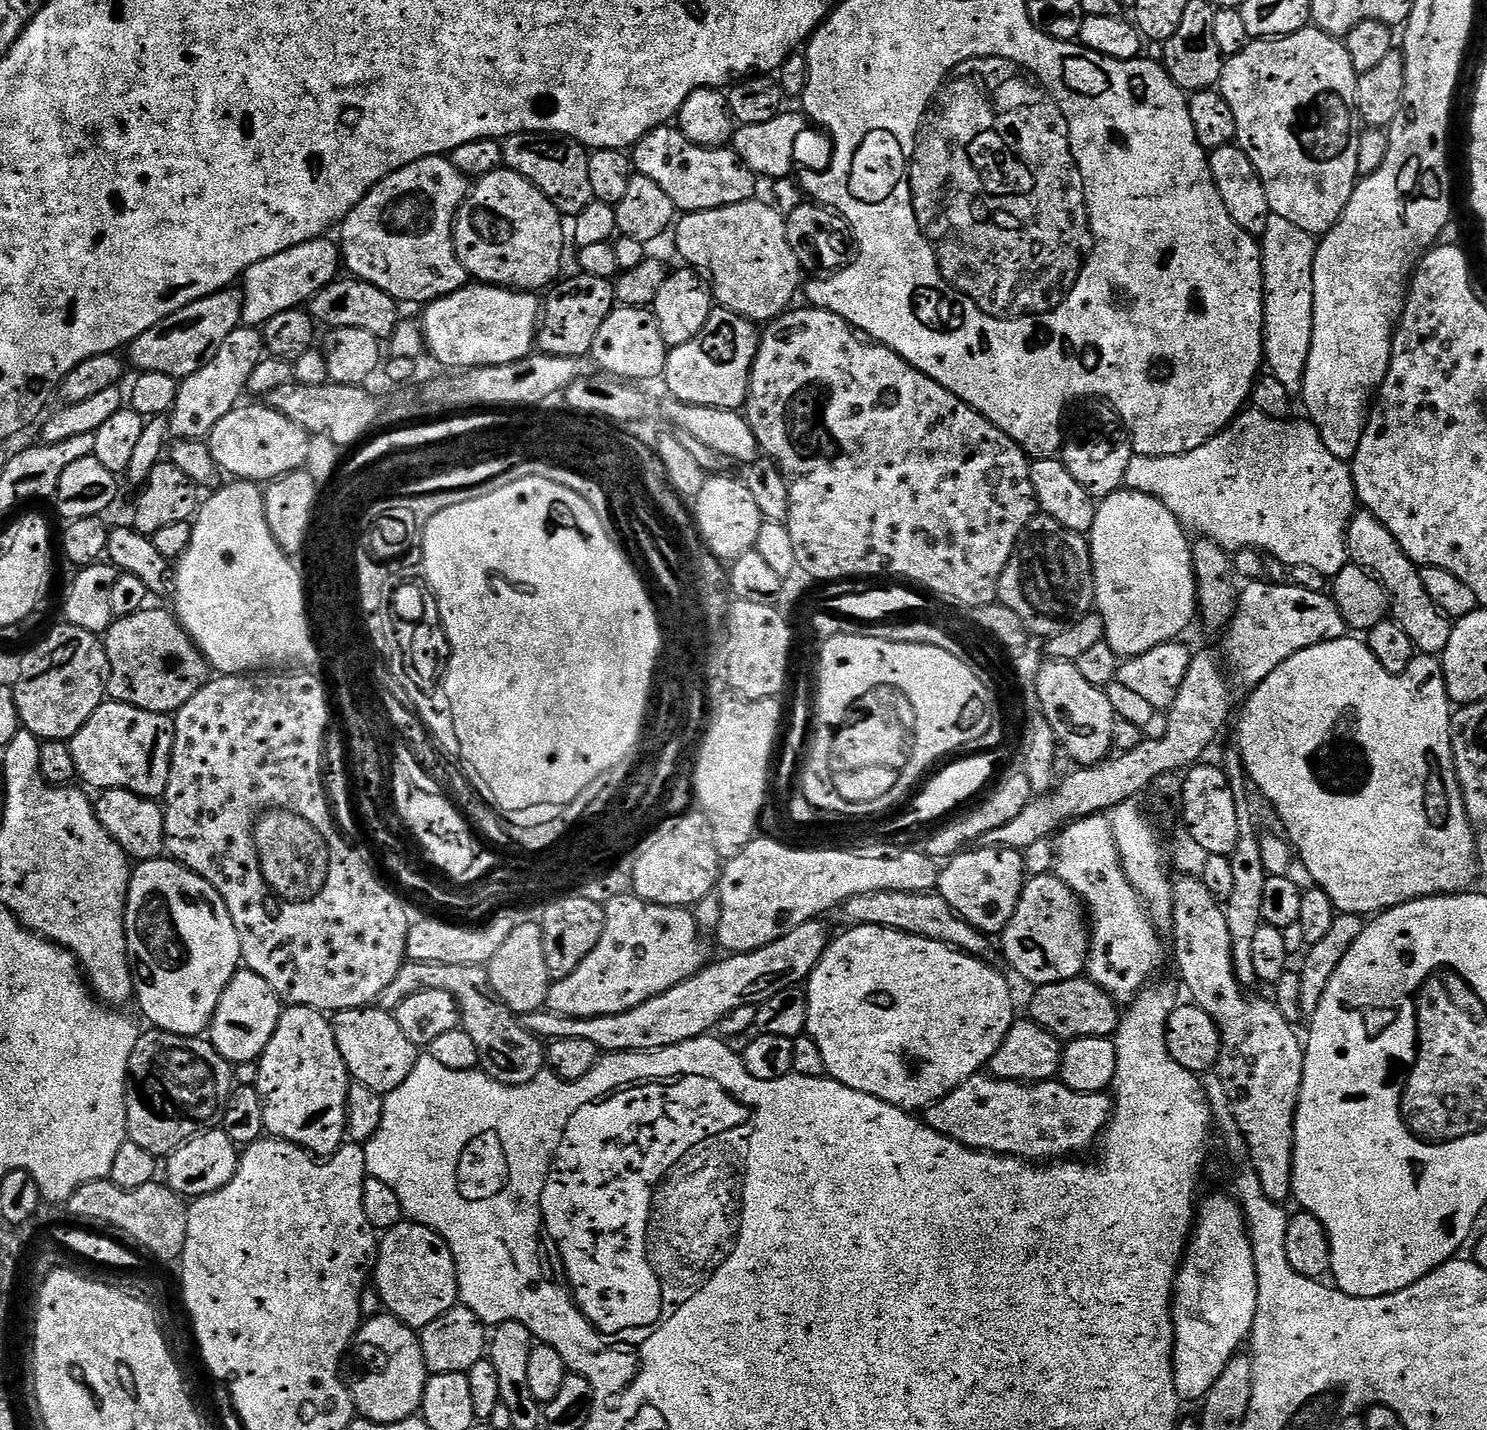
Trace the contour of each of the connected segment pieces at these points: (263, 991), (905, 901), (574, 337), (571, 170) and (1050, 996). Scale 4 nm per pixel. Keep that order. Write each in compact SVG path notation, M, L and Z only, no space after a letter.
M238 970L218 1002L218 1010L210 1025L210 1042L223 1060L233 1066L251 1060L259 1061L270 1038L274 1038L281 1011L282 1002L274 990L270 990L270 982L266 982L266 978L258 978L258 974L247 970Z
M882 890L874 894L858 894L844 901L838 909L838 915L845 920L845 925L873 924L883 928L893 928L911 936L921 936L927 940L941 940L959 952L968 956L987 957L992 944L985 933L978 931L970 922L952 911L951 906L935 891L930 892L891 892Z
M583 274L575 275L569 280L561 279L547 293L549 296L543 297L535 347L548 356L587 357L592 351L594 338L598 335L602 322L606 322L613 308L617 307L616 285L612 280Z
M519 132L503 137L500 149L503 167L522 174L559 210L561 217L575 218L592 203L590 190L589 149L569 136L554 136L550 132Z
M1077 978L1050 982L1035 989L1032 1001L1028 1004L1027 1015L1061 1042L1078 1038L1111 1037L1120 1025L1121 1009L1106 990L1102 990L1093 980Z

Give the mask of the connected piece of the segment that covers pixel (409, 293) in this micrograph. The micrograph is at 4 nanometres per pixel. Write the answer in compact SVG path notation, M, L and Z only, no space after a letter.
M448 156L422 158L382 182L378 182L350 210L350 214L339 225L338 247L342 264L357 280L365 280L378 290L390 294L398 302L427 306L433 300L454 294L469 283L468 271L456 257L456 244L452 241L452 230L456 223L456 213L464 197L470 191L469 181L453 166Z

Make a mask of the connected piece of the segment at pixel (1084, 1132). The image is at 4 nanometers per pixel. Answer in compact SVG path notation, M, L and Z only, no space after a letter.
M977 1074L937 1104L923 1109L922 1119L938 1134L967 1148L1018 1156L1029 1162L1060 1162L1075 1157L1075 1152L1086 1151L1101 1139L1112 1119L1113 1107L1111 1095L1075 1092L1059 1079L1021 1084L1019 1080L998 1080L991 1074Z

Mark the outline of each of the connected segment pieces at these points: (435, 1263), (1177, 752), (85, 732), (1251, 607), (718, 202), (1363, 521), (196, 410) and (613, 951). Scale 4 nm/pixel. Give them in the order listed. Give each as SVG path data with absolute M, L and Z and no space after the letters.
M411 1222L398 1223L387 1229L379 1241L374 1287L380 1291L381 1305L391 1315L411 1328L422 1329L446 1310L457 1307L456 1259L434 1230Z
M1204 648L1200 653L1193 655L1188 661L1186 678L1182 678L1182 686L1174 698L1172 707L1167 709L1168 725L1164 728L1164 737L1161 740L1141 739L1138 746L1129 752L1121 752L1111 758L1101 760L1099 764L1089 764L1077 767L1077 772L1072 772L1064 781L1057 783L1052 791L1037 795L1021 810L1006 826L998 826L998 830L990 830L990 834L982 834L979 847L982 848L1012 848L1015 852L1023 853L1024 849L1034 846L1034 842L1048 840L1057 835L1061 826L1067 825L1073 820L1083 820L1086 816L1107 814L1114 806L1118 806L1127 800L1136 800L1139 792L1147 790L1151 784L1155 785L1160 777L1179 773L1187 770L1201 759L1200 756L1220 736L1228 715L1232 712L1232 684L1228 681L1228 672L1224 664L1211 652Z
M109 699L100 704L98 710L90 714L86 726L72 736L76 775L89 784L89 789L121 788L139 796L163 797L170 778L175 729L171 715Z
M1263 579L1245 583L1239 589L1236 612L1228 623L1224 636L1224 664L1232 675L1232 684L1236 688L1251 690L1257 688L1282 662L1307 648L1313 648L1326 642L1345 639L1349 635L1348 623L1342 618L1338 606L1331 595L1315 592L1312 588L1299 588L1289 582L1265 582Z
M665 126L650 130L638 141L630 152L633 169L639 175L658 182L670 202L681 213L718 210L726 206L741 204L757 195L758 177L742 162L742 158L731 147L703 148L692 144L679 127Z
M1366 510L1357 511L1348 524L1348 558L1351 563L1371 572L1384 587L1391 619L1406 630L1417 653L1439 657L1450 642L1453 621L1430 602L1430 594L1426 594L1426 586L1422 586L1420 568L1406 555L1402 546L1398 546L1394 534L1390 534L1390 530Z
M239 326L234 329L210 362L179 381L178 398L174 398L174 406L167 415L169 437L173 441L207 441L214 426L218 426L218 422L222 422L222 418L241 403L240 395L245 395L248 389L254 366L258 366L265 356L264 333L260 328Z
M629 894L614 898L604 905L604 933L598 946L586 954L582 966L570 978L555 981L548 989L547 1011L570 1018L598 1018L602 1014L622 1014L642 1006L650 998L678 986L686 978L698 974L709 963L705 937L687 908L671 908L646 902L641 896Z

